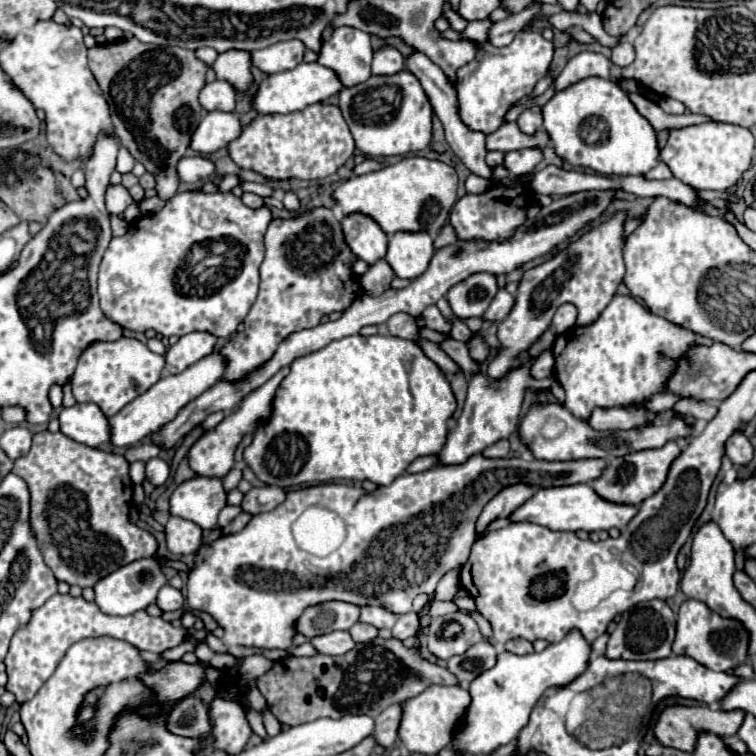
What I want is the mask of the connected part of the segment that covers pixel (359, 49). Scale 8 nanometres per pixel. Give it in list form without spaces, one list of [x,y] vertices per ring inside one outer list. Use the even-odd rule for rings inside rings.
[[[340,27],[332,39],[322,43],[318,63],[338,75],[342,87],[354,87],[370,79],[372,63],[370,35],[352,27]]]

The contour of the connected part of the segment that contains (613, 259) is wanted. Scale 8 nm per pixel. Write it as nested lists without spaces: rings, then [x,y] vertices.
[[[616,211],[606,223],[592,227],[578,241],[558,251],[552,259],[524,271],[518,291],[514,295],[514,307],[510,315],[498,325],[500,351],[488,361],[486,377],[490,381],[502,379],[514,369],[514,363],[518,361],[520,353],[528,351],[530,345],[550,327],[552,315],[562,303],[576,305],[578,311],[576,327],[590,325],[598,319],[598,315],[612,301],[618,285],[624,279],[626,267],[622,251],[626,245],[624,237],[626,217],[628,217],[626,211]]]

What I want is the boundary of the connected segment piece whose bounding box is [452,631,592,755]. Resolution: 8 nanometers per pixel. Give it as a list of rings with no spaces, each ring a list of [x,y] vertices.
[[[580,631],[566,633],[562,641],[550,643],[542,653],[528,653],[520,657],[502,651],[498,655],[498,663],[472,681],[472,705],[466,713],[464,729],[454,733],[452,747],[464,755],[488,755],[494,749],[514,741],[520,729],[526,727],[534,705],[548,687],[564,687],[574,681],[582,671],[586,671],[590,651],[592,645],[584,639]]]

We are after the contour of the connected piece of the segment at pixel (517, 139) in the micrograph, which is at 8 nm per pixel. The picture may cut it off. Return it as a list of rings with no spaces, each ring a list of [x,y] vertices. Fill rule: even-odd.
[[[504,123],[496,133],[486,137],[486,149],[488,151],[516,151],[516,149],[526,149],[526,147],[546,147],[548,135],[546,131],[538,131],[534,137],[524,135],[516,123]]]

